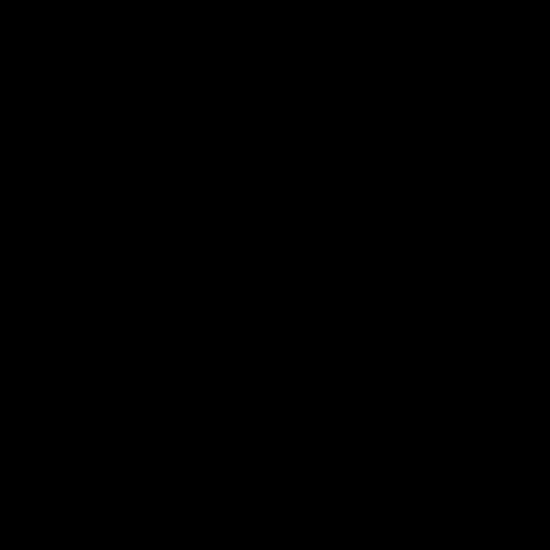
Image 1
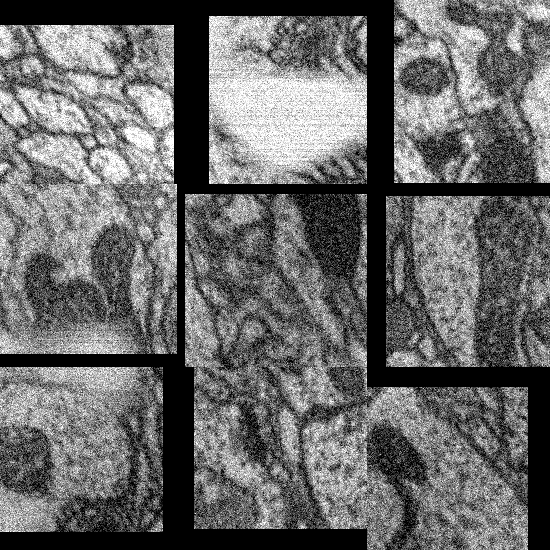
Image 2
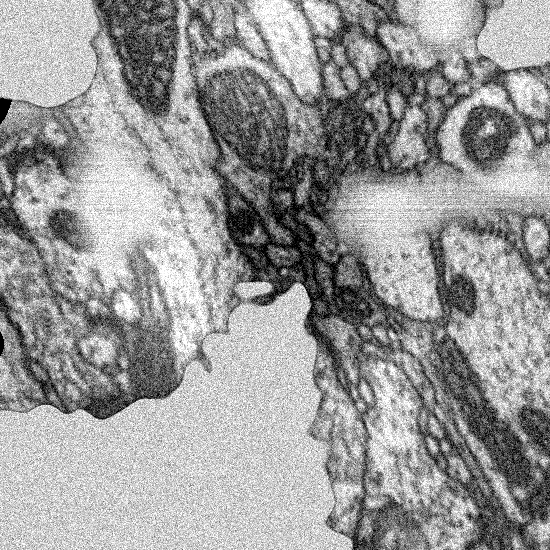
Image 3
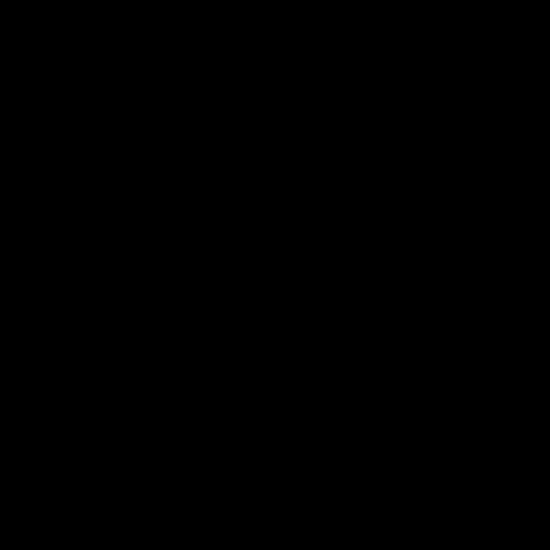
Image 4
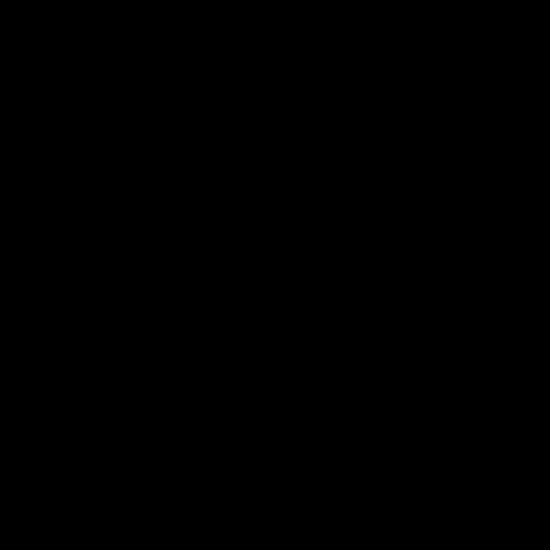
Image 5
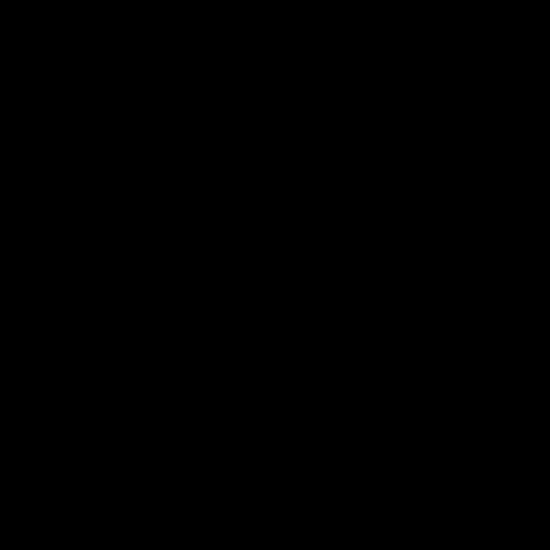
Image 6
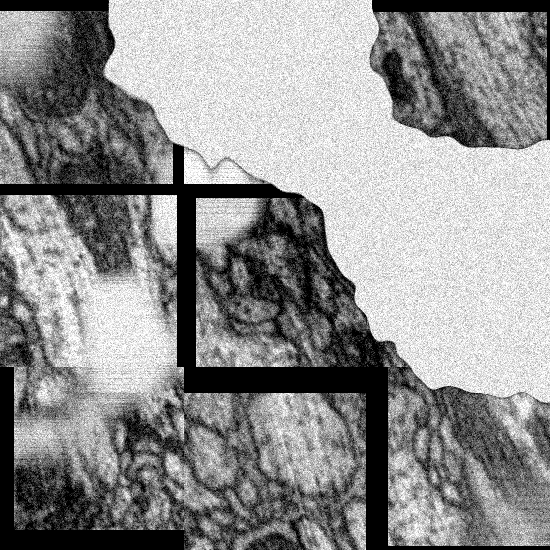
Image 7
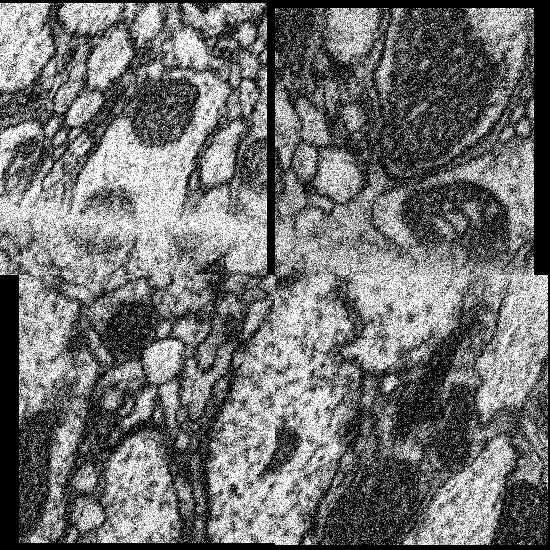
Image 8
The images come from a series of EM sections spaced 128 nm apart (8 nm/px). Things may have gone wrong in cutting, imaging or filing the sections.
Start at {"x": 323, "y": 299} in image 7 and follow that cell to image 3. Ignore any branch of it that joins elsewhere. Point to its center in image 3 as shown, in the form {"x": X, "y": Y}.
{"x": 322, "y": 240}

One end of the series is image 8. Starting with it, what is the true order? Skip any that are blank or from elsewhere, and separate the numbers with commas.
8, 7, 3, 2

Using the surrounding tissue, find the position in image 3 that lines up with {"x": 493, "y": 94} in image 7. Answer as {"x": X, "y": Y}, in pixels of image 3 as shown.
{"x": 192, "y": 268}

